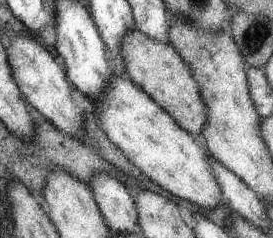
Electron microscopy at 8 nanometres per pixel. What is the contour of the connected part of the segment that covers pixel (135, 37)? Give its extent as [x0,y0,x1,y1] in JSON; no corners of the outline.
[120,29,208,135]

